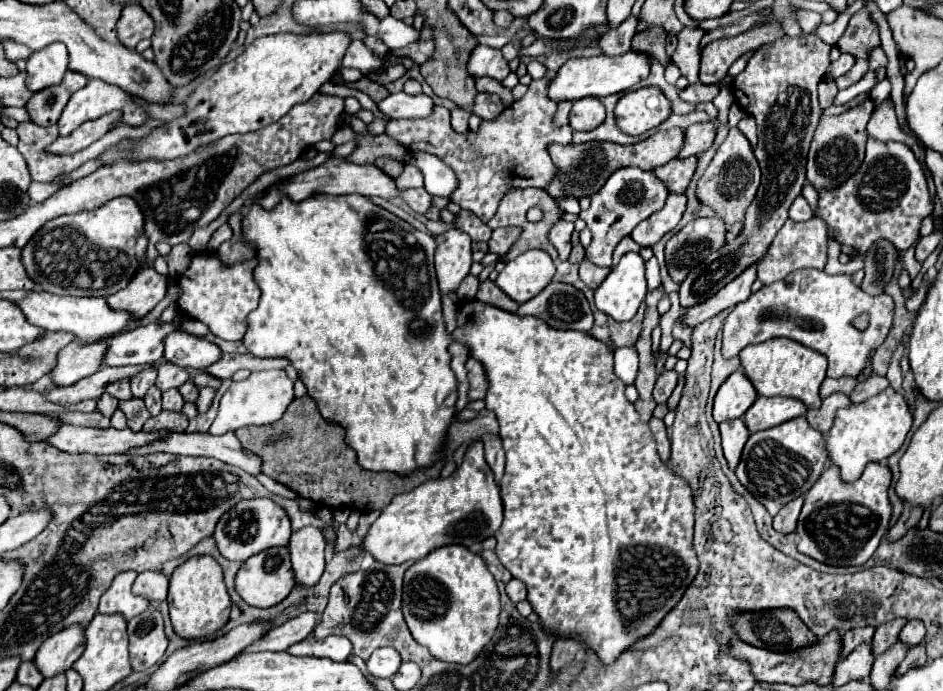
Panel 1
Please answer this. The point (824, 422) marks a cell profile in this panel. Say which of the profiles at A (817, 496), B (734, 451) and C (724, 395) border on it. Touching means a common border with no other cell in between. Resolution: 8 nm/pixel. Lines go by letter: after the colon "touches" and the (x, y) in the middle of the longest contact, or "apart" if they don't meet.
A: apart
B: apart
C: apart

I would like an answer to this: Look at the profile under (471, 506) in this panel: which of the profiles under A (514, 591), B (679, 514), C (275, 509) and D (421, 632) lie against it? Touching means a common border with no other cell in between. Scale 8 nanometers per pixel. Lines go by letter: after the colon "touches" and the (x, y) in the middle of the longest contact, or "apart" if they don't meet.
A: apart
B: touches (502, 509)
C: apart
D: touches (442, 547)

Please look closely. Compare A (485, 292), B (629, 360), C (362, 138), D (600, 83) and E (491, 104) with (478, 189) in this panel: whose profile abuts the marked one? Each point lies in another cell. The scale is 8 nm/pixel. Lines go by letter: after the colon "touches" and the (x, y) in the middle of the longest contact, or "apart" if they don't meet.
A: apart
B: apart
C: touches (396, 140)
D: touches (546, 92)
E: touches (496, 117)

